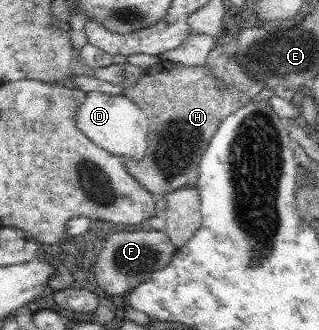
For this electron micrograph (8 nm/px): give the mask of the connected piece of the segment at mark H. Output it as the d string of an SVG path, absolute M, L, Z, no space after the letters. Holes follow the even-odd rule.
M216 45L208 56L210 72L187 68L182 64L162 61L145 70L138 84L124 88L124 97L131 99L146 113L149 144L142 160L122 158L128 174L152 196L174 192L186 185L194 185L199 173L199 162L221 122L261 90L262 81L253 81L244 73L233 55ZM214 78L227 82L225 91L214 87Z

